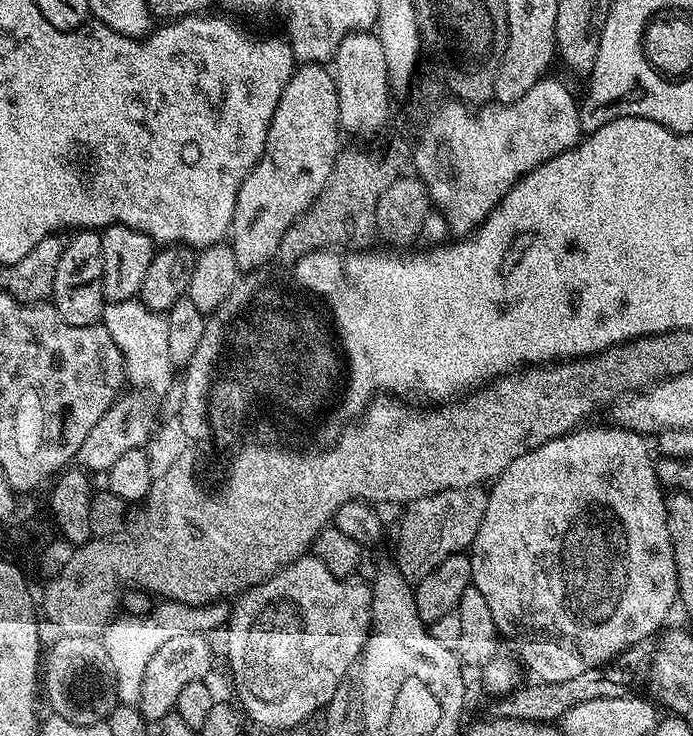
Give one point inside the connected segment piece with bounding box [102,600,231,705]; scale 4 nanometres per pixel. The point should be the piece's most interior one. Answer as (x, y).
(130, 640)

